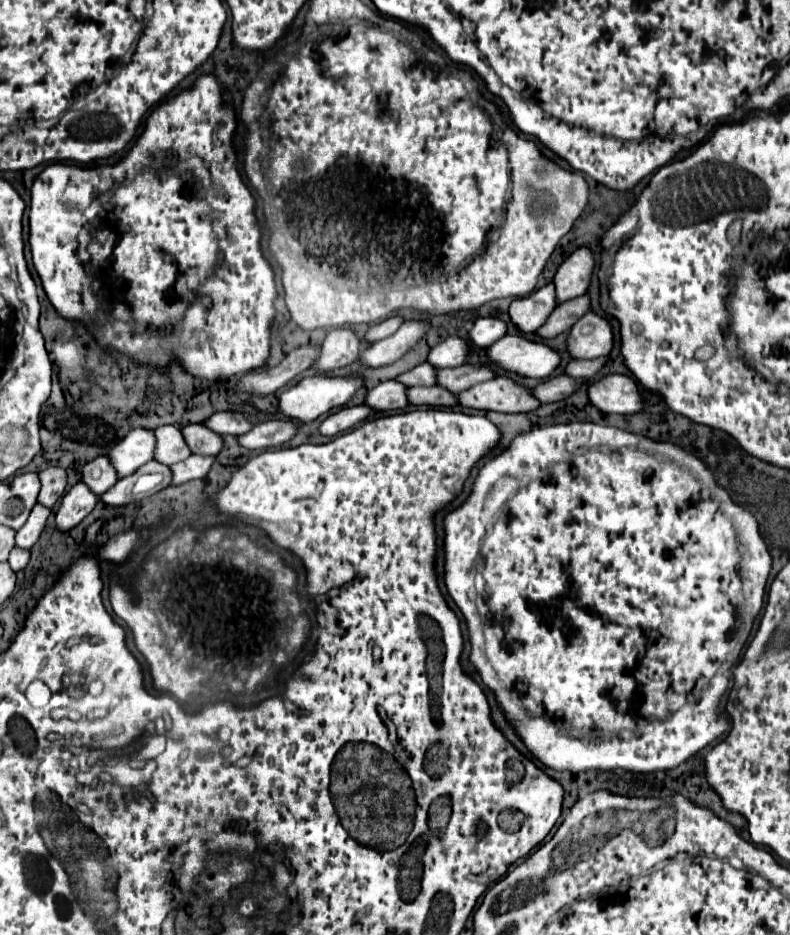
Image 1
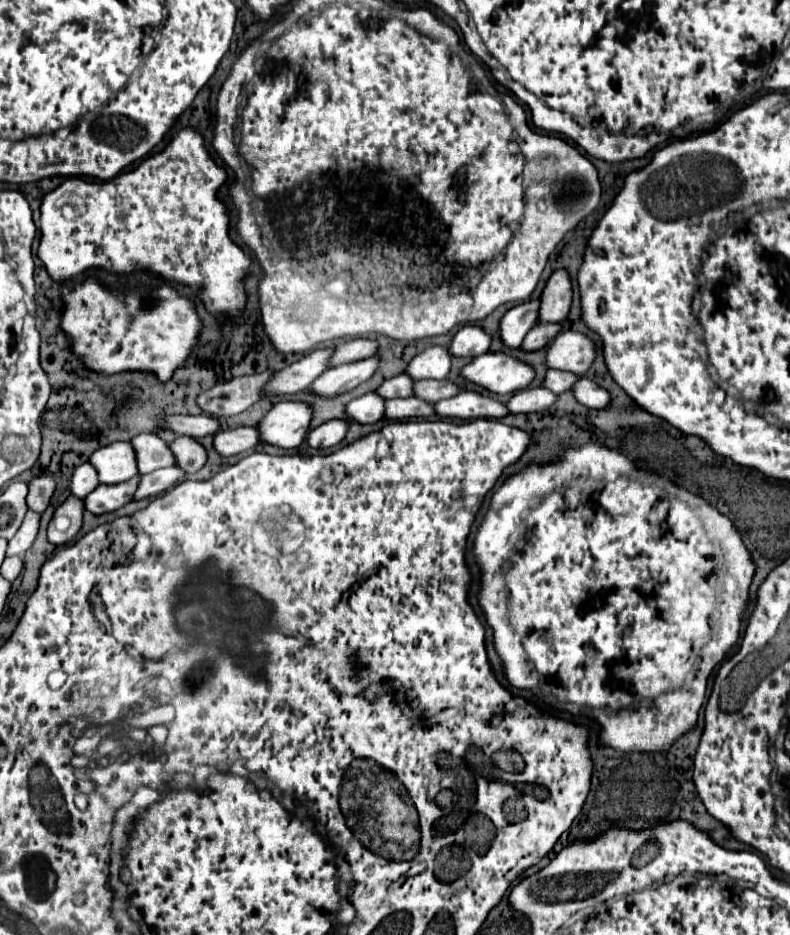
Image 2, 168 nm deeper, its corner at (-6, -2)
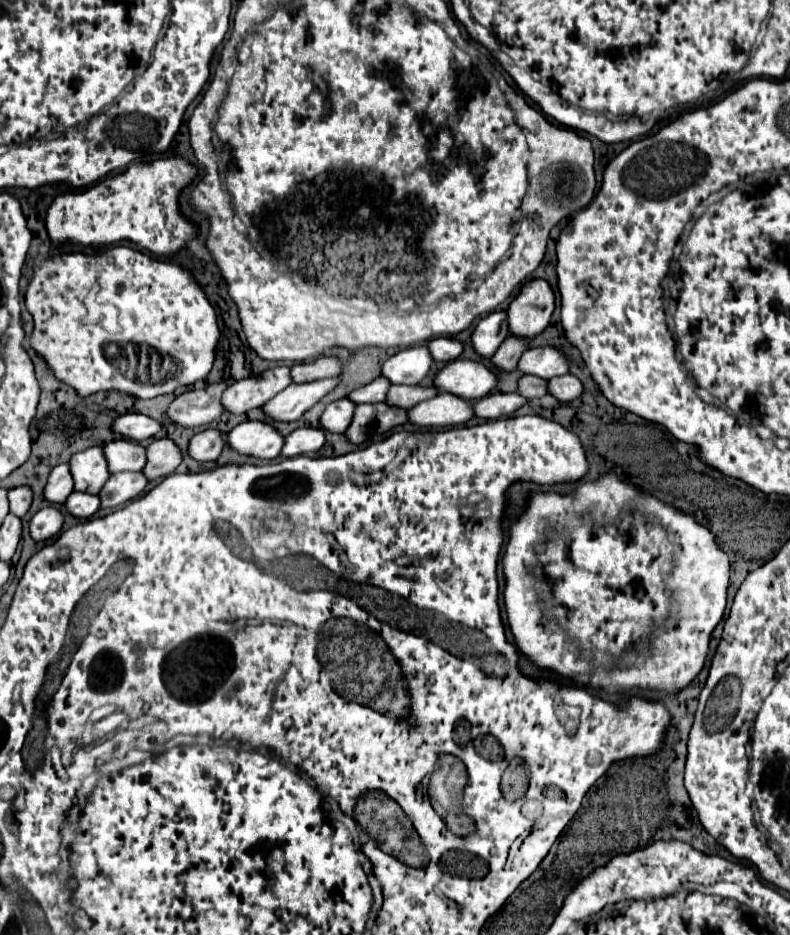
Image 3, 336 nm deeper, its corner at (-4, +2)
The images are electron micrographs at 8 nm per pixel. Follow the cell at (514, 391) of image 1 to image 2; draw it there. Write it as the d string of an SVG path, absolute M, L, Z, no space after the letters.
M462 391L450 399L434 403L434 413L444 419L500 419L508 415L504 403L482 397L474 391Z

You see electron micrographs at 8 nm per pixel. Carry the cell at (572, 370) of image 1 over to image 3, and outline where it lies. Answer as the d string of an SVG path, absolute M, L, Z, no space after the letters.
M524 375L518 383L518 393L528 397L528 399L534 399L534 397L544 397L546 395L546 387L548 387L548 381L546 379L538 379L534 375Z

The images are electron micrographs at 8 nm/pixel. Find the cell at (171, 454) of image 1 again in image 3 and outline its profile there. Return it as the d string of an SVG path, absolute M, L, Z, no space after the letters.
M114 439L104 447L108 469L110 473L120 471L142 471L146 457L144 457L144 445L134 443L130 439Z

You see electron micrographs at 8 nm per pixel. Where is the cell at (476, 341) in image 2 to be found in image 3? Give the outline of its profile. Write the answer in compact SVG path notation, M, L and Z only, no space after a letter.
M438 337L428 343L428 349L436 361L454 361L464 351L464 343L454 337Z

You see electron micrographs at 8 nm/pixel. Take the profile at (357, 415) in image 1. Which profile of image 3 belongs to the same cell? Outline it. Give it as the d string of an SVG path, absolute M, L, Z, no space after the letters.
M300 427L286 437L282 455L296 457L302 453L312 453L312 451L322 449L324 443L326 443L326 435L320 427Z

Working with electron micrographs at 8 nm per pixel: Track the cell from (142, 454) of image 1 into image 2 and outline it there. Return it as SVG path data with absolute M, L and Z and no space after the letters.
M112 443L98 449L88 457L88 463L96 469L102 485L118 485L138 473L128 443Z

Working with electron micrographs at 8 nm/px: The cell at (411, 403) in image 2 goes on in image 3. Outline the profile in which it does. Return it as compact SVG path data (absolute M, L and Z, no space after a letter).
M362 403L356 407L354 421L346 429L346 435L354 445L360 445L372 439L374 435L386 433L388 429L406 421L408 421L408 409L392 407L388 403Z

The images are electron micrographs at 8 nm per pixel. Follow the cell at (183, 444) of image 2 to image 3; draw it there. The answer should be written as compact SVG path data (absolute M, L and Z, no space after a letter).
M156 439L146 447L148 463L144 467L144 475L154 481L162 479L176 471L176 467L182 463L182 451L172 439Z

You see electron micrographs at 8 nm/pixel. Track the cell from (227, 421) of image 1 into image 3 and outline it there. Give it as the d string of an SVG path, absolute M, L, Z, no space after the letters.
M142 413L122 415L114 421L114 431L126 439L132 439L132 441L150 439L162 429L164 429L164 423L160 423L148 415L142 415Z

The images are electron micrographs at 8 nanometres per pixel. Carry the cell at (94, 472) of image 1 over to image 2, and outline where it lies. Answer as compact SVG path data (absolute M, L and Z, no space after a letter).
M88 463L78 465L70 477L70 495L84 499L94 487L98 487L98 475L94 475L94 469L88 467Z

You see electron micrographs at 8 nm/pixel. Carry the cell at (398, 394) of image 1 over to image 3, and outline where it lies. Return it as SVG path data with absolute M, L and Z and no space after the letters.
M338 399L326 407L326 411L320 417L322 429L334 431L334 433L344 433L348 423L352 423L356 403L350 399Z

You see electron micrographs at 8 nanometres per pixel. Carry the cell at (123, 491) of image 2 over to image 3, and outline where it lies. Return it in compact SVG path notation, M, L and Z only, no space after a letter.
M72 493L66 499L68 513L78 519L88 519L100 509L100 497L98 495L84 495L84 493Z

